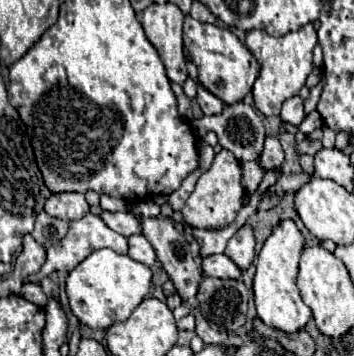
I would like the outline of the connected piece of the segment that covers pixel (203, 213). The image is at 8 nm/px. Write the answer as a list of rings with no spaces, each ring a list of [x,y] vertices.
[[[222,150],[214,156],[210,168],[198,178],[194,192],[186,200],[186,206],[182,208],[184,222],[199,229],[222,229],[234,222],[238,210],[244,204],[244,196],[246,190],[242,188],[242,166],[232,152]]]

